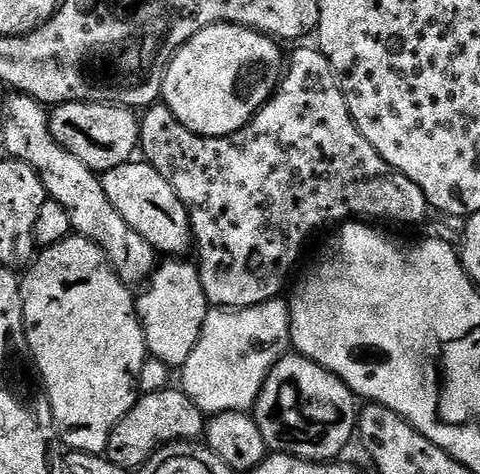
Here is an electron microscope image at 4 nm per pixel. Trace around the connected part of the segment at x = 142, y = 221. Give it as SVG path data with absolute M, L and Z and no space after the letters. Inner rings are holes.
M134 159L112 171L101 174L101 178L104 195L108 195L112 207L116 207L120 215L124 215L124 223L128 223L128 227L140 231L140 235L148 239L155 254L182 255L185 254L182 252L186 248L191 248L194 229L190 225L188 211L184 203L180 203L176 191L172 191L168 179L160 175L160 171L156 171L151 165L141 160Z

